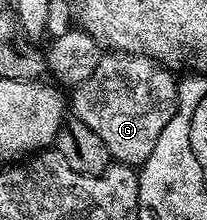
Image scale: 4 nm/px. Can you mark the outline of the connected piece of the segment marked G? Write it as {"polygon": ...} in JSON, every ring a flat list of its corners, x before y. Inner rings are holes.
{"polygon":[[136,56,110,57,114,58,103,57,93,75,71,91,70,110,76,113,73,115,79,121,86,124,86,128,102,136,102,144,106,144,117,163,139,168,154,152,158,136,162,136,172,121,174,106,167,102,166,91,148,86,157,70,151,61],[140,85,148,87,139,90],[124,89,128,89,128,98,124,95]]}

